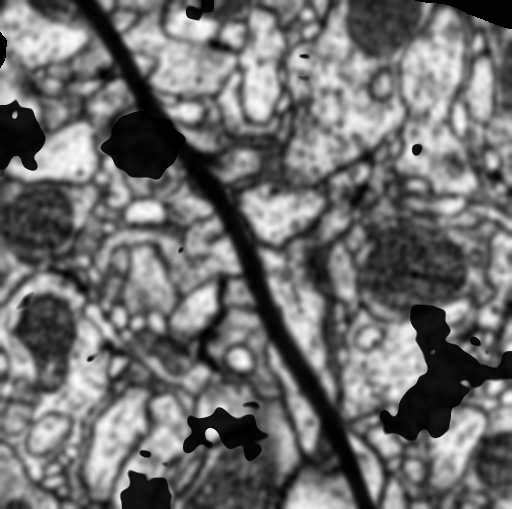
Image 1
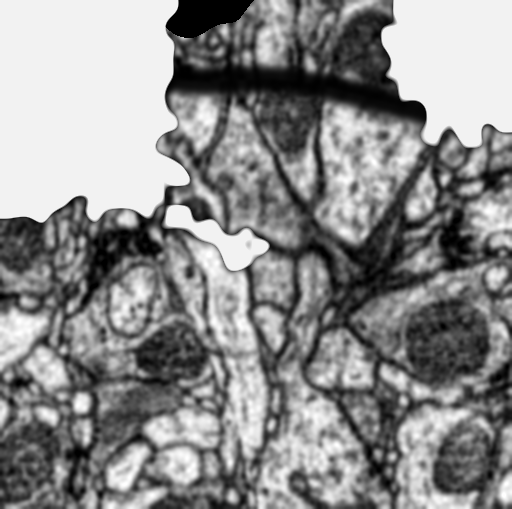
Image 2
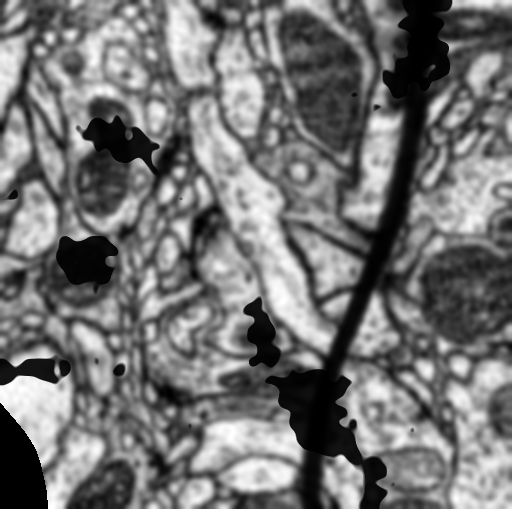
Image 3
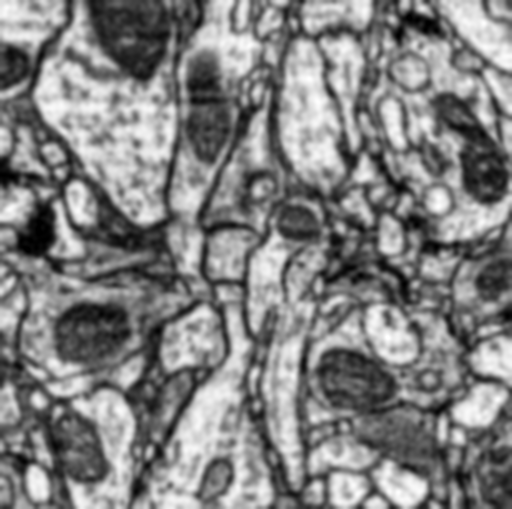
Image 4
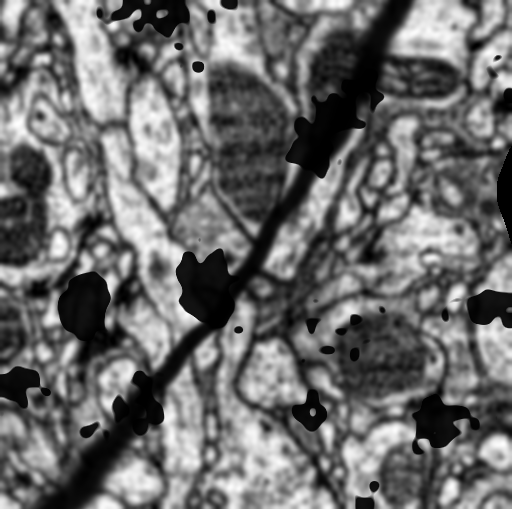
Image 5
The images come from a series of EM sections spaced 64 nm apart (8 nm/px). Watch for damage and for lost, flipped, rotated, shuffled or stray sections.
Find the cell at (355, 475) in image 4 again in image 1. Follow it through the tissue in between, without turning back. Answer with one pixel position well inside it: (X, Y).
(184, 23)

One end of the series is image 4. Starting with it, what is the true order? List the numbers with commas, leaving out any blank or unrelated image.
4, 2, 5, 3, 1

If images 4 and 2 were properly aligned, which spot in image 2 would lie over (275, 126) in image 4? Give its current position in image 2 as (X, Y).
(220, 109)

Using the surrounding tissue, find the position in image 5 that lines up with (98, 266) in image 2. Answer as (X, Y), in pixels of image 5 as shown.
(79, 356)

